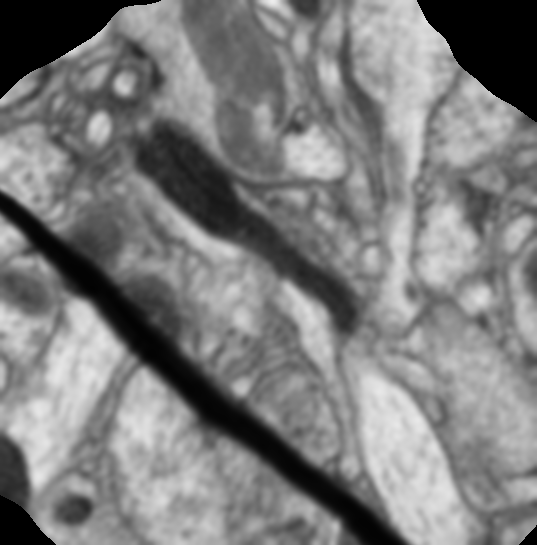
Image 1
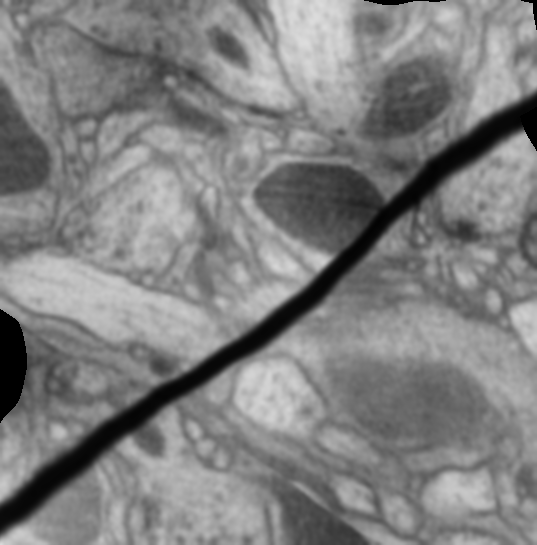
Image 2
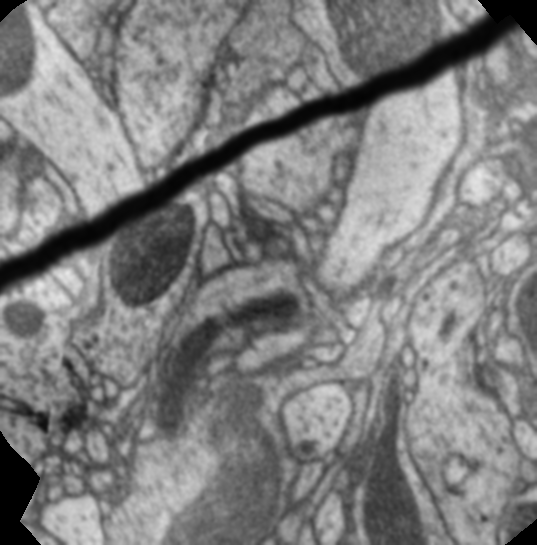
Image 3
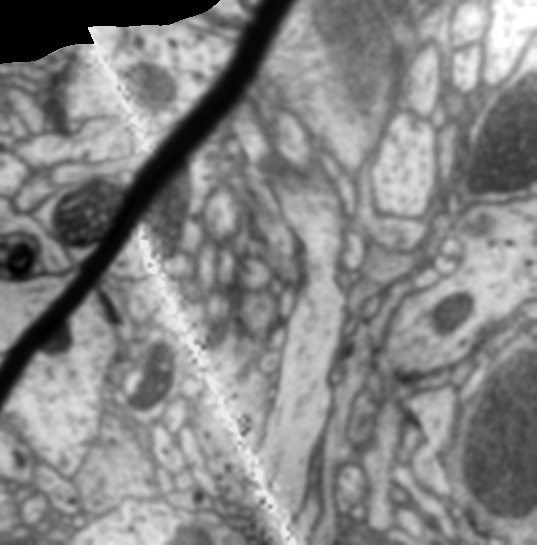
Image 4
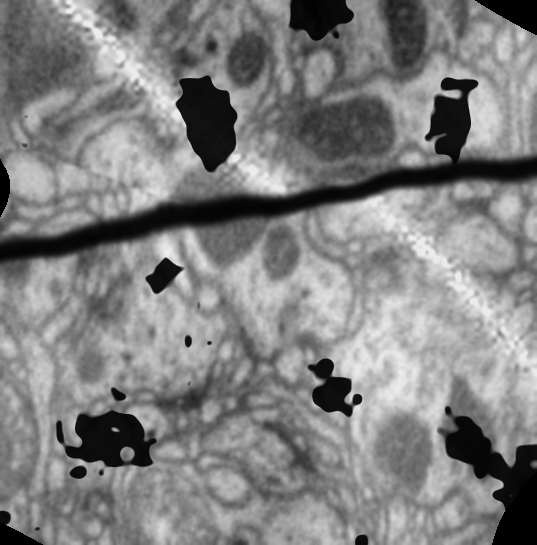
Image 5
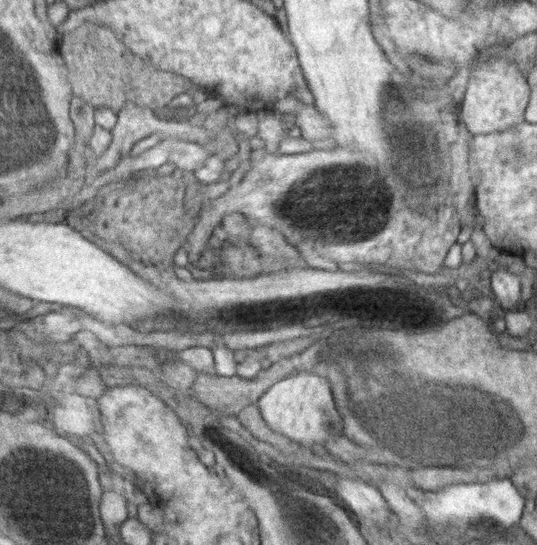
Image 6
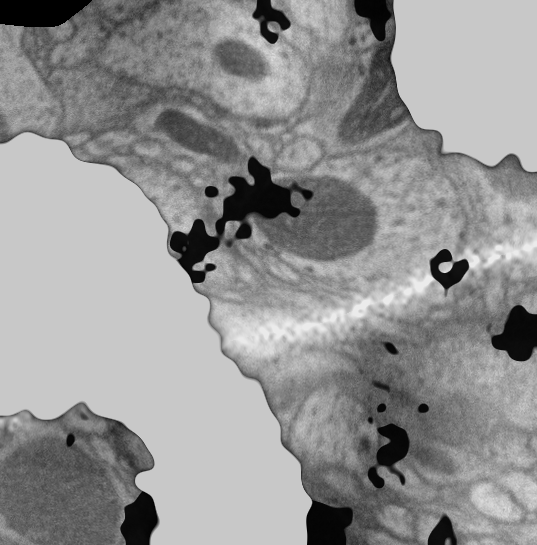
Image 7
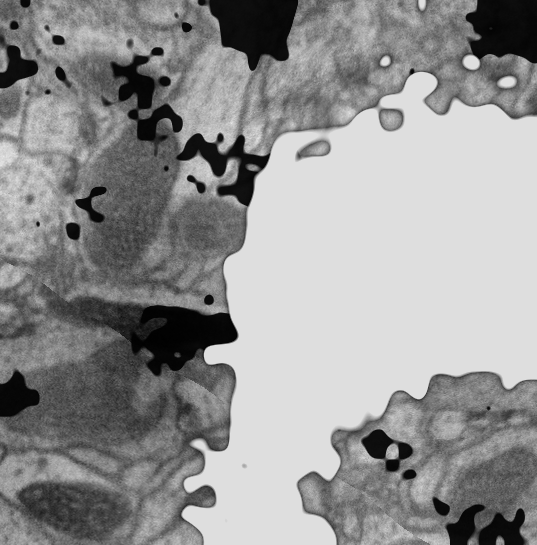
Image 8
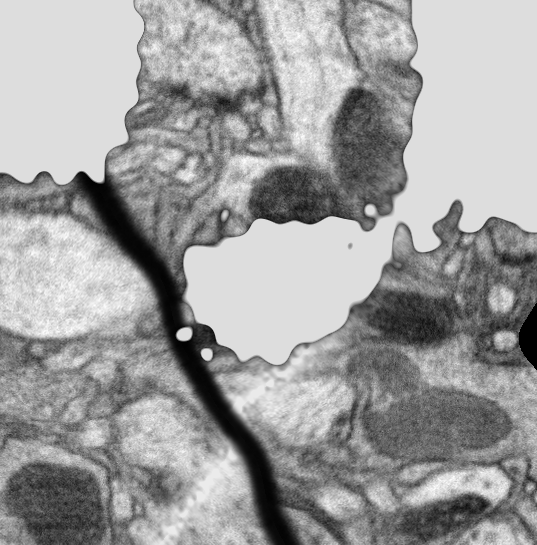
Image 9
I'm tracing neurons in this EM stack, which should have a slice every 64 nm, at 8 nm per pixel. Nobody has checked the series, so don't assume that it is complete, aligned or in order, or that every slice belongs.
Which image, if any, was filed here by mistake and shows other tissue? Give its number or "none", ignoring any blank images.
5

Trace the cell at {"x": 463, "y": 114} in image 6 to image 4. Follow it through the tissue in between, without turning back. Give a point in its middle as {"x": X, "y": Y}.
{"x": 101, "y": 138}

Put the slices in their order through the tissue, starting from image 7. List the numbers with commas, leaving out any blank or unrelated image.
7, 4, 2, 3, 6, 9, 1, 8

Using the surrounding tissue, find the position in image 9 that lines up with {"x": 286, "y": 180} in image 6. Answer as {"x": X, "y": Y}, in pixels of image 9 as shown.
{"x": 250, "y": 177}

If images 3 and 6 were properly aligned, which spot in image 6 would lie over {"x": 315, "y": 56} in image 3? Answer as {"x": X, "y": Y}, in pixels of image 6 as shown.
{"x": 77, "y": 113}

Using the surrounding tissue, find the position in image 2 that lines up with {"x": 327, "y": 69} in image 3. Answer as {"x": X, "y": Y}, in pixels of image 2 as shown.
{"x": 62, "y": 145}

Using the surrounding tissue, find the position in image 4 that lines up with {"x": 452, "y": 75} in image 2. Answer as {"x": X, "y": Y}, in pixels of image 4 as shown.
{"x": 80, "y": 185}

